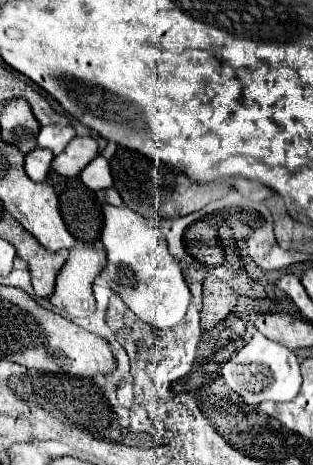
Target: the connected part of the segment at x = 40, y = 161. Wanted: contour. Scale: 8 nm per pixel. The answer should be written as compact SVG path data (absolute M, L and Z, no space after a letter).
M37 147L35 151L25 155L25 171L29 175L29 179L33 181L45 181L47 173L49 173L49 165L53 161L53 153L49 149L41 149Z

